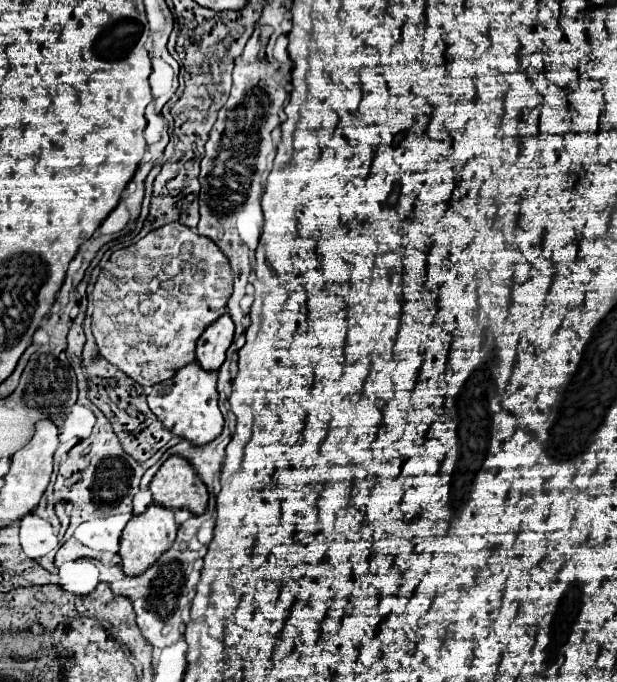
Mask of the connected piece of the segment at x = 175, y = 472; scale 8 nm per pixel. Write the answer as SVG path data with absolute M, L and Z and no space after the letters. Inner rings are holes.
M170 455L150 483L154 501L164 507L186 507L194 515L204 513L208 489L194 467L182 455Z

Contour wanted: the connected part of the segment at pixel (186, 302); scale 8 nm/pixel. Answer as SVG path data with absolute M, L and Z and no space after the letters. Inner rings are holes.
M166 223L164 227L158 227L154 231L150 231L146 237L142 237L140 241L124 247L124 249L118 249L110 255L110 259L106 261L104 269L100 271L100 277L94 285L94 291L92 291L92 305L94 305L94 311L92 311L92 333L94 333L94 339L96 339L96 345L100 349L100 355L110 361L112 365L116 365L120 371L124 371L130 379L134 379L136 383L140 383L142 387L152 387L156 383L162 383L166 379L170 379L174 375L174 371L178 371L180 367L184 367L186 363L194 361L194 349L196 349L196 341L198 337L202 335L202 331L214 323L220 315L224 315L224 309L226 309L226 301L230 299L232 295L232 271L230 271L230 261L228 257L222 253L222 249L218 249L218 245L214 241L210 241L208 237L204 235L198 235L194 229L182 225L182 223Z

